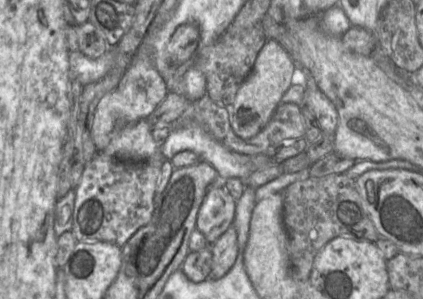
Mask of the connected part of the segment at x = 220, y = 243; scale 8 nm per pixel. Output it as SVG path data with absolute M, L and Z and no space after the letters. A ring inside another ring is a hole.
M231 225L213 244L212 271L209 278L218 280L224 277L235 264L238 255L237 231Z

